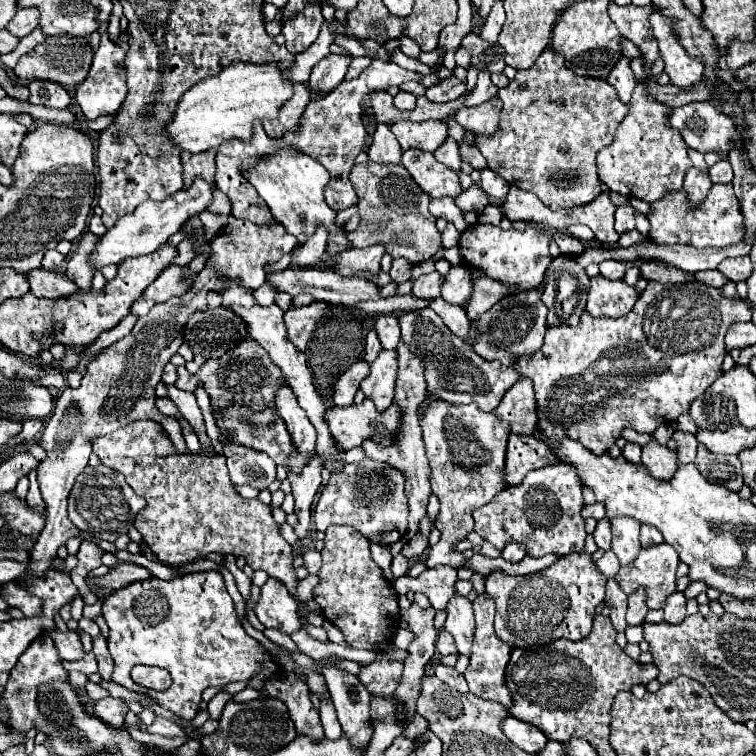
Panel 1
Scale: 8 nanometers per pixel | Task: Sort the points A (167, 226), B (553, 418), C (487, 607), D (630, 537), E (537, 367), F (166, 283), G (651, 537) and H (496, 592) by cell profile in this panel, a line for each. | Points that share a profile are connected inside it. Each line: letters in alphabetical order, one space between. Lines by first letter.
A
B E
C
D
F
G
H

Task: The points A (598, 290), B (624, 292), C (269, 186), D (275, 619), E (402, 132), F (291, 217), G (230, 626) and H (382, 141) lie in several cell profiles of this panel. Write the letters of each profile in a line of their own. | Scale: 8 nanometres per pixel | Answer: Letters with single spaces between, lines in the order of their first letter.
A B
C F
D
E
G
H

